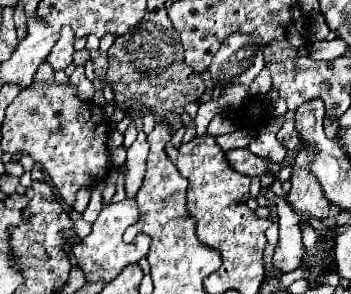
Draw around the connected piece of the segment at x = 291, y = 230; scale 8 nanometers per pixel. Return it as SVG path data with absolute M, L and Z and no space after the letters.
M274 196L274 202L278 206L278 224L280 224L280 242L276 246L274 252L274 268L278 268L280 272L292 272L298 268L300 258L304 256L306 248L302 244L302 236L300 236L300 218L298 214L278 196Z

